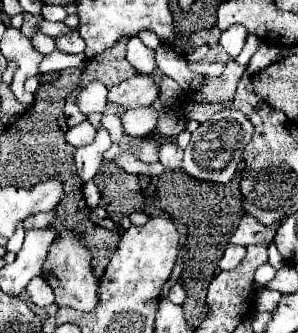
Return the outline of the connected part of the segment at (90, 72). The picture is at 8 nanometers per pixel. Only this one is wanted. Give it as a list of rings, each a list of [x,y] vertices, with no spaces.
[[[124,36],[124,40],[118,40],[112,48],[108,48],[108,52],[100,52],[94,58],[90,58],[82,72],[82,80],[80,80],[78,88],[82,90],[86,86],[86,82],[90,82],[90,80],[100,80],[106,84],[106,88],[114,88],[122,80],[136,74],[136,70],[126,60],[128,40],[130,38]]]

